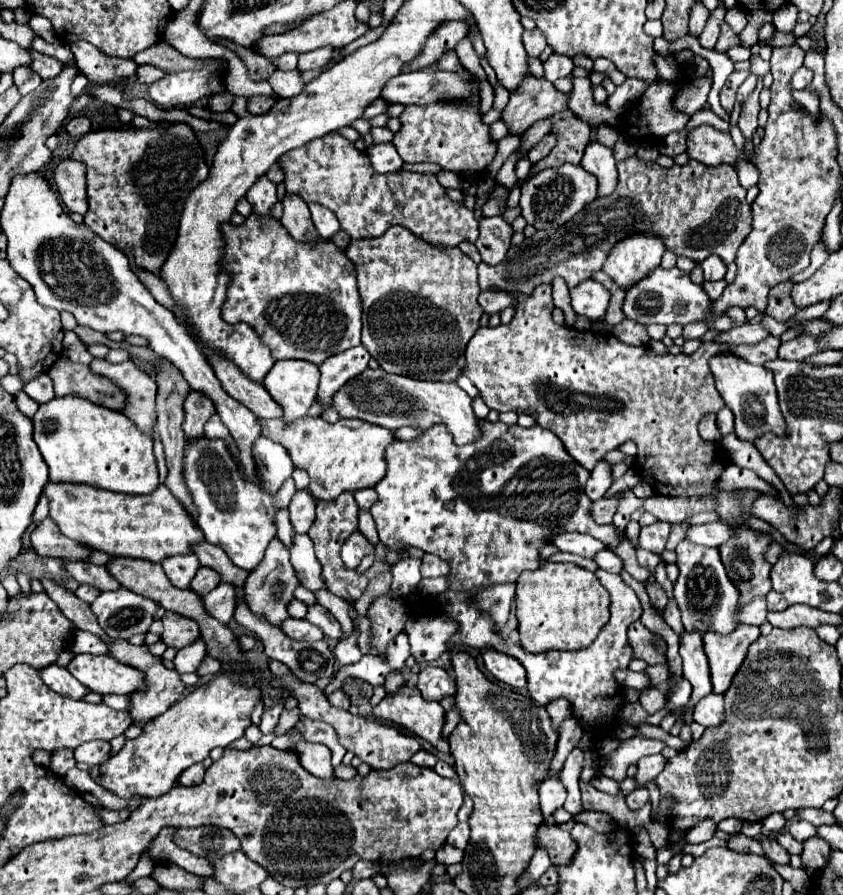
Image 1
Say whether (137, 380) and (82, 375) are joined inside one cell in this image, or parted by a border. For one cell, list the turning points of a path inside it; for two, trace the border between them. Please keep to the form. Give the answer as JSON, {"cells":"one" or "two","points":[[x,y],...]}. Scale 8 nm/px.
{"cells":"two","points":[[90,365],[95,373],[107,376],[113,383],[116,383],[127,392],[128,404],[125,405],[122,412]]}

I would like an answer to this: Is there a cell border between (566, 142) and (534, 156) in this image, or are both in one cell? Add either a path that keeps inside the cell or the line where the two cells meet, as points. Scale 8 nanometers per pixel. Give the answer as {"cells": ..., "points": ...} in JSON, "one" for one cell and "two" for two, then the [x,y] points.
{"cells":"two","points":[[532,165],[536,165],[545,157],[548,157],[553,147],[556,147],[557,136],[555,131]]}

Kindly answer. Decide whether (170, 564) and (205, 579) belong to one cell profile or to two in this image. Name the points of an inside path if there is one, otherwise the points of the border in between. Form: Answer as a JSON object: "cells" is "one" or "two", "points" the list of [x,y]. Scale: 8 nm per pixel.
{"cells":"two","points":[[190,588],[189,585],[192,583],[193,577],[195,577],[195,575],[197,574],[199,567],[202,566]]}

